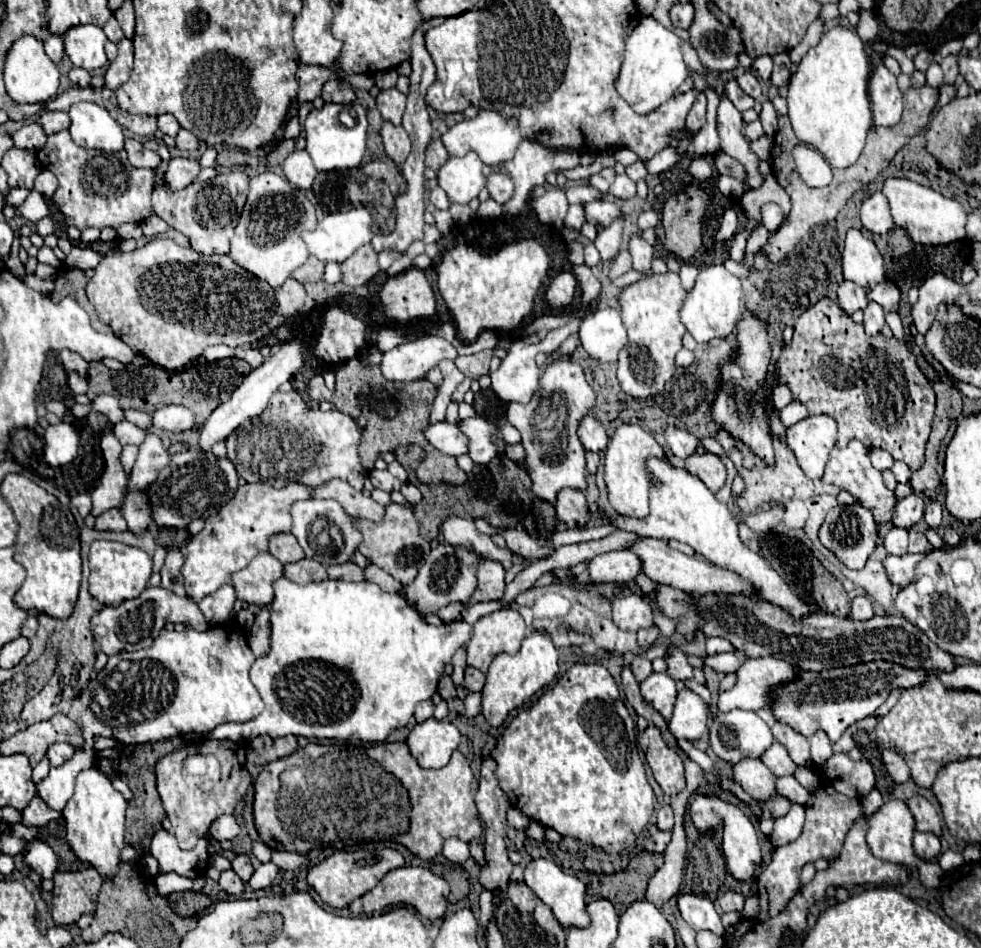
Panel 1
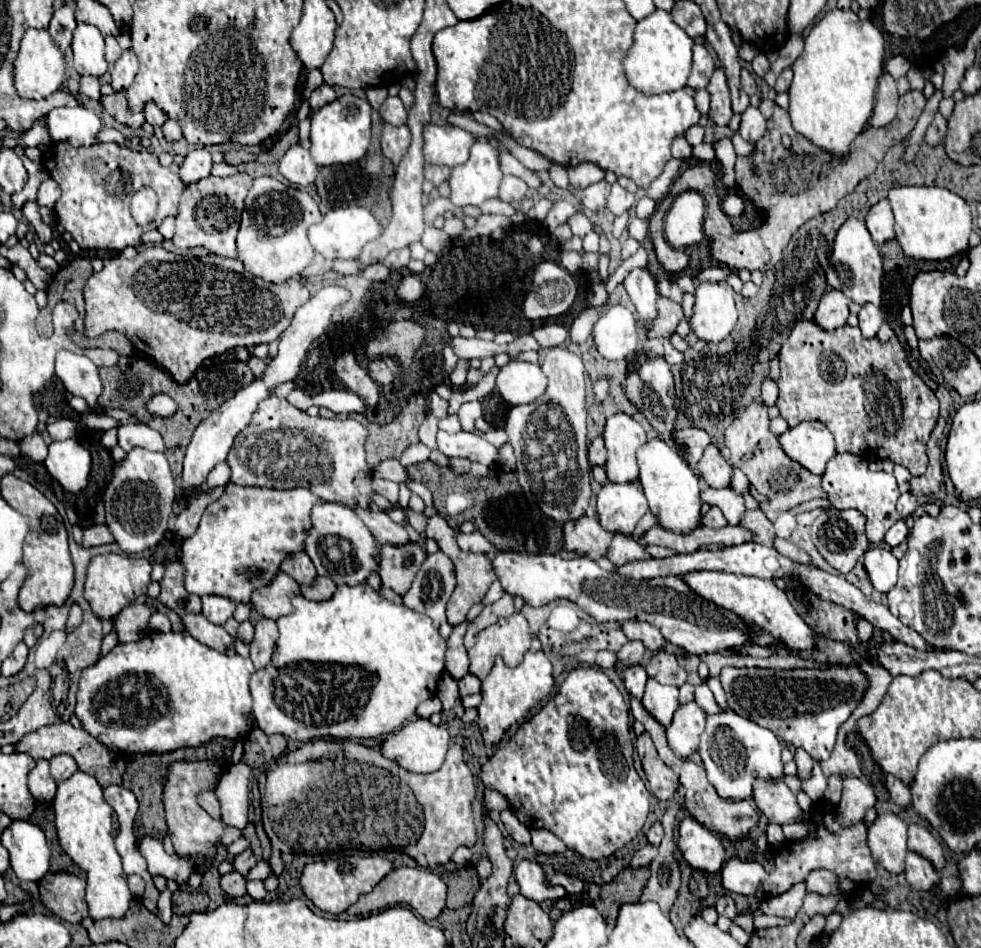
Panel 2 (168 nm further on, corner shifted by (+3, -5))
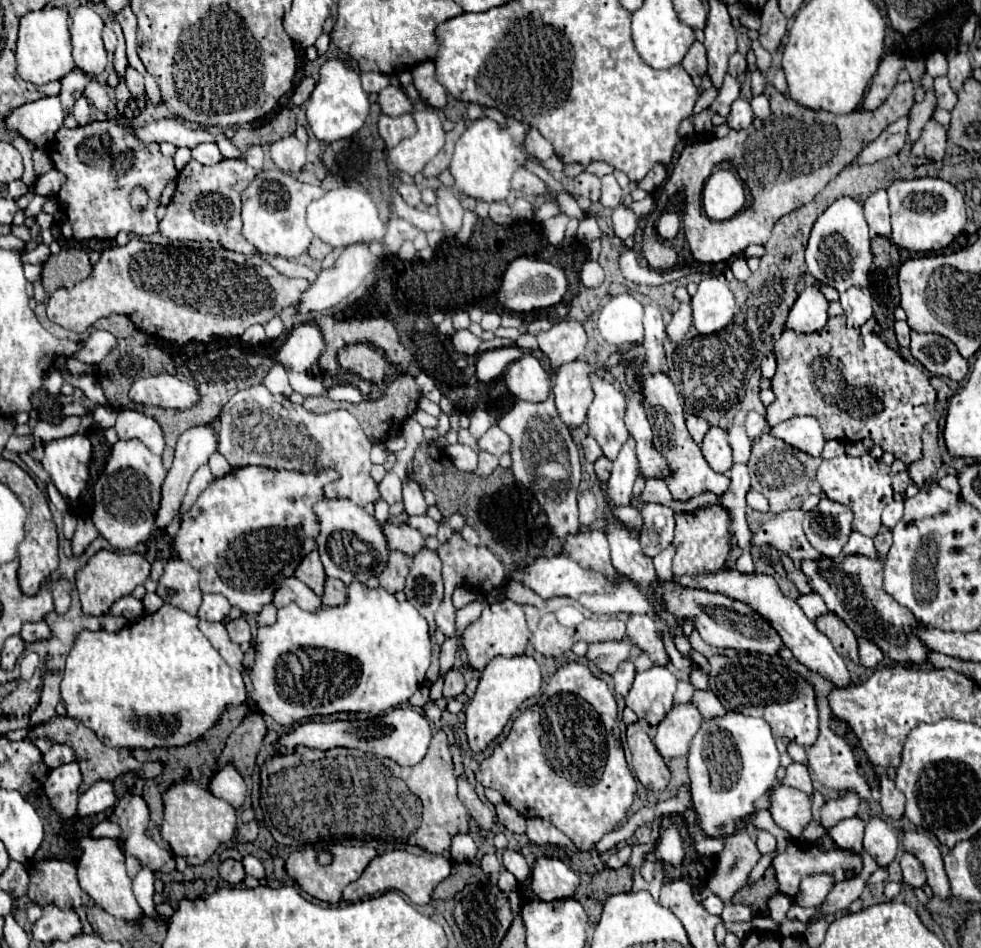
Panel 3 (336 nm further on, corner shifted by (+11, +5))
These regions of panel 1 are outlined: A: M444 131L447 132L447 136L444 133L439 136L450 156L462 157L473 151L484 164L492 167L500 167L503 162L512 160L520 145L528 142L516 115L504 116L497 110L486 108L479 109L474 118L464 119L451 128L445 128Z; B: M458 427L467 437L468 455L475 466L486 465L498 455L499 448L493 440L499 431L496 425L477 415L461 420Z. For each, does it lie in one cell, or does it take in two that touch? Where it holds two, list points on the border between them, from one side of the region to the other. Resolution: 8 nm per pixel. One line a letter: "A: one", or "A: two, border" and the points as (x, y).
A: one
B: one

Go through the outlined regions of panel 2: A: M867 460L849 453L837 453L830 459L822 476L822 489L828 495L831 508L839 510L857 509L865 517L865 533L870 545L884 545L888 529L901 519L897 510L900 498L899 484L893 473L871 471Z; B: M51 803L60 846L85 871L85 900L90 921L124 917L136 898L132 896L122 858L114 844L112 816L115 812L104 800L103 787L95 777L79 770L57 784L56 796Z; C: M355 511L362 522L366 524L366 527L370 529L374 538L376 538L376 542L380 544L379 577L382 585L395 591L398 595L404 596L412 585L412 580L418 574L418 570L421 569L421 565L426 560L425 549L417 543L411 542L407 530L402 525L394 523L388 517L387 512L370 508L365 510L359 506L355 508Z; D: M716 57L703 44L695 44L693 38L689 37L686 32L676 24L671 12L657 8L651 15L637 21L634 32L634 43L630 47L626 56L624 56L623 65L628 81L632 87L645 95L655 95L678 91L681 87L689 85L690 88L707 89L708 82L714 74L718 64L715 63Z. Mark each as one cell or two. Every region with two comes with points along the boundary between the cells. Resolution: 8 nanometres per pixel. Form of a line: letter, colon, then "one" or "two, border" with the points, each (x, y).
A: one
B: one
C: two, border (411, 542), (400, 546), (391, 544), (380, 545)
D: two, border (694, 43), (692, 45), (692, 63), (687, 83)

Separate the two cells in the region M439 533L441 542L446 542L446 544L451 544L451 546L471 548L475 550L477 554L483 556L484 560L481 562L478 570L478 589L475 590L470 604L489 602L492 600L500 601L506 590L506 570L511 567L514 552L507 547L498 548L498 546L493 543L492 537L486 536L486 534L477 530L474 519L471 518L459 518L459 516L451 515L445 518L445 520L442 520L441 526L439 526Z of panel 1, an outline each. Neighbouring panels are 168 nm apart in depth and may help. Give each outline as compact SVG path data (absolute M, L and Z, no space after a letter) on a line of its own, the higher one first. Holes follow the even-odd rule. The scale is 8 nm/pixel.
M451 515L442 520L439 526L441 542L451 544L451 546L463 546L471 548L477 554L483 556L483 559L495 559L499 561L505 570L511 567L514 552L509 548L498 548L492 537L486 536L477 530L474 519L459 518L459 516Z
M484 559L478 570L478 589L475 590L470 604L477 602L500 601L506 590L506 570L495 559Z

